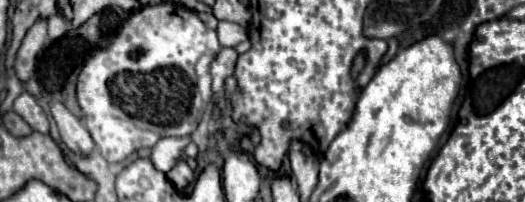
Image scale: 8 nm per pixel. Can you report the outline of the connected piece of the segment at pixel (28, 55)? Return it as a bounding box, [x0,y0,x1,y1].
[16,18,48,82]

